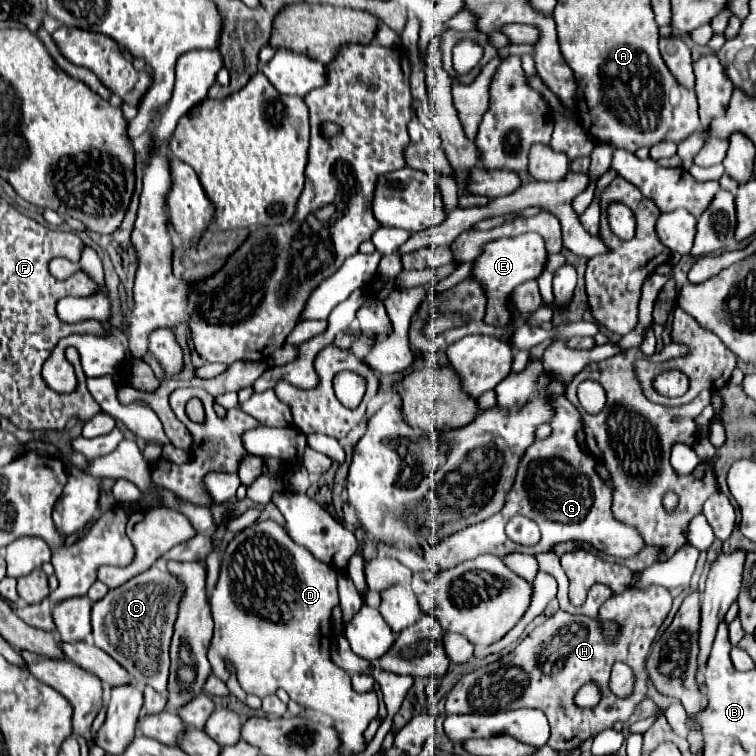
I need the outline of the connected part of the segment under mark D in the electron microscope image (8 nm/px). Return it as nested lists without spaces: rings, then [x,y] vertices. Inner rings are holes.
[[[261,521],[231,537],[221,557],[221,571],[213,593],[209,595],[209,607],[213,613],[215,629],[209,647],[209,663],[213,675],[221,681],[229,679],[225,661],[235,665],[235,675],[245,693],[267,697],[277,689],[285,689],[291,701],[305,709],[321,711],[333,717],[333,727],[341,737],[341,751],[351,749],[355,755],[365,749],[363,731],[369,721],[377,717],[377,695],[353,693],[351,677],[337,667],[331,659],[331,611],[339,605],[337,597],[337,573],[329,565],[317,561],[307,549],[297,545],[285,529],[275,521]]]

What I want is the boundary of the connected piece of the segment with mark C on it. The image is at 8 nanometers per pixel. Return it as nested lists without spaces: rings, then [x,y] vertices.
[[[153,565],[145,573],[129,579],[125,585],[109,589],[101,601],[93,603],[93,643],[125,667],[135,683],[149,685],[157,693],[165,695],[169,677],[169,641],[173,637],[179,603],[181,581],[177,581],[169,571],[161,571]]]

